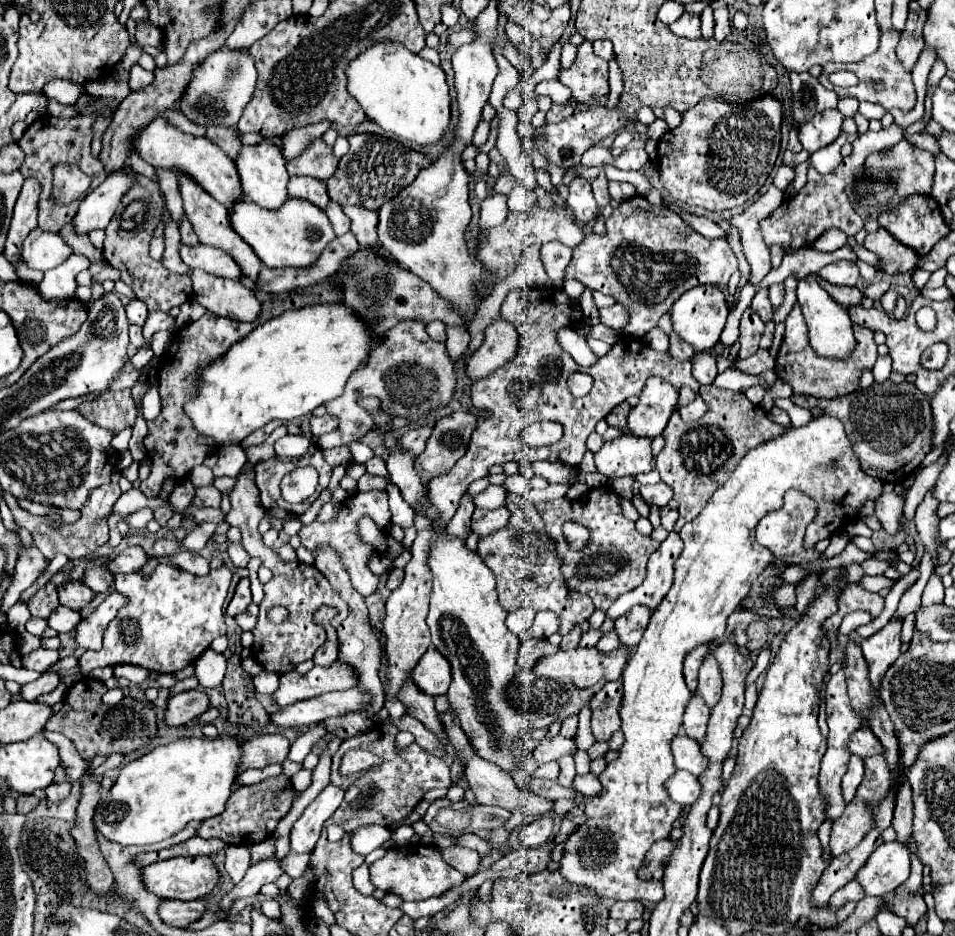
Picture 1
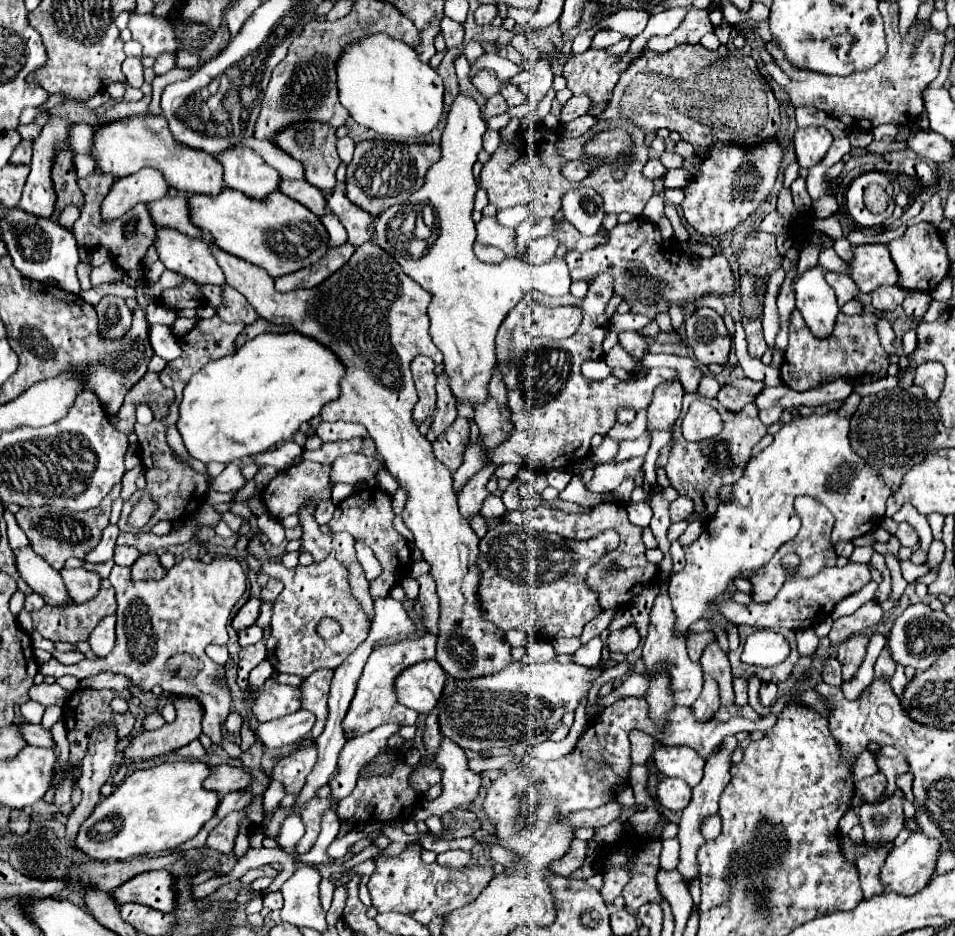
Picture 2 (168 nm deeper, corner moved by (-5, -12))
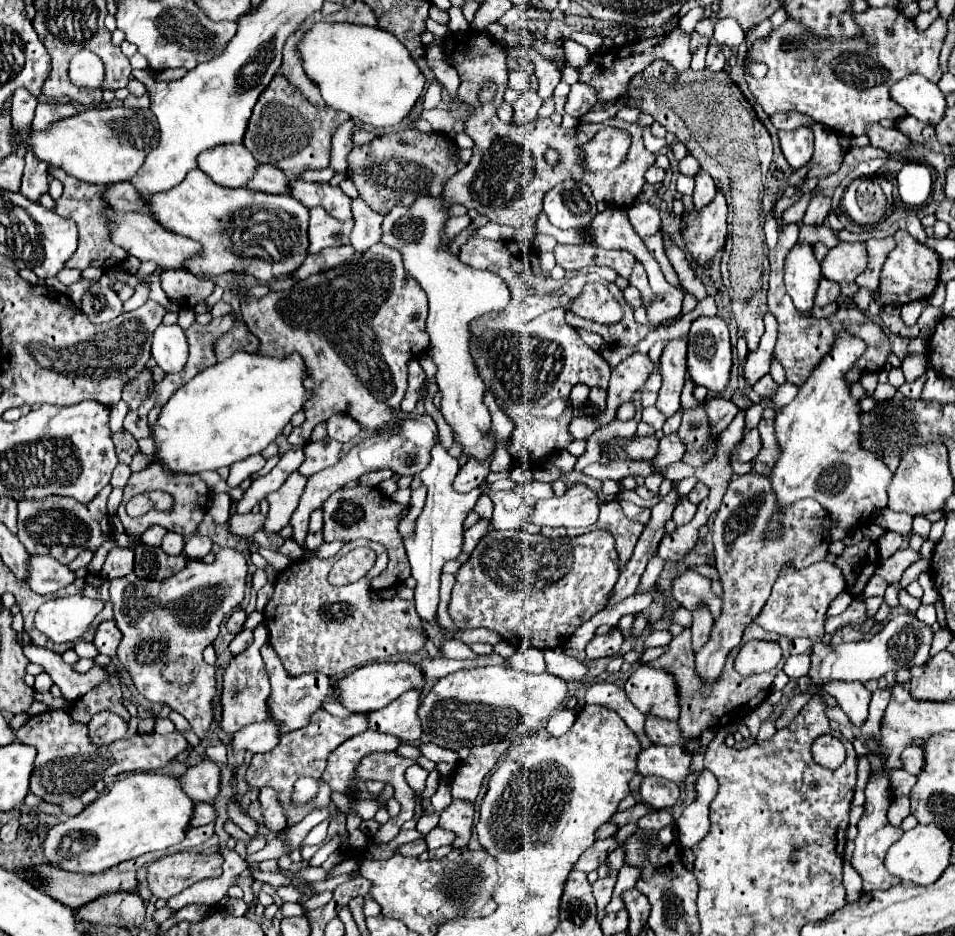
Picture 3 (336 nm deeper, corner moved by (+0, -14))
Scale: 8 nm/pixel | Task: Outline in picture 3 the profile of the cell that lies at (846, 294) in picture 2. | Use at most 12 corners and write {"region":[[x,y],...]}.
{"region":[[821,279],[815,305],[825,305],[837,301],[841,295],[837,283]]}

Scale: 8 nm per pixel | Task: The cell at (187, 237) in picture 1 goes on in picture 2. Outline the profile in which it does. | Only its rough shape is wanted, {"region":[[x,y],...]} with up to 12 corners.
{"region":[[162,197],[148,205],[156,225],[200,239],[188,221],[186,197]]}

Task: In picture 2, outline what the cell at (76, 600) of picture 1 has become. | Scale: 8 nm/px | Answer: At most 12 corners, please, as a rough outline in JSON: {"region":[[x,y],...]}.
{"region":[[32,547],[16,551],[22,579],[48,605],[72,601],[60,571]]}

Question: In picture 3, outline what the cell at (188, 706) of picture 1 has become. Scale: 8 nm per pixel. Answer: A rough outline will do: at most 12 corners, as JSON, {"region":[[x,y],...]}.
{"region":[[65,711],[15,731],[37,749],[31,793],[47,803],[105,777],[157,771],[181,733],[95,745]]}

